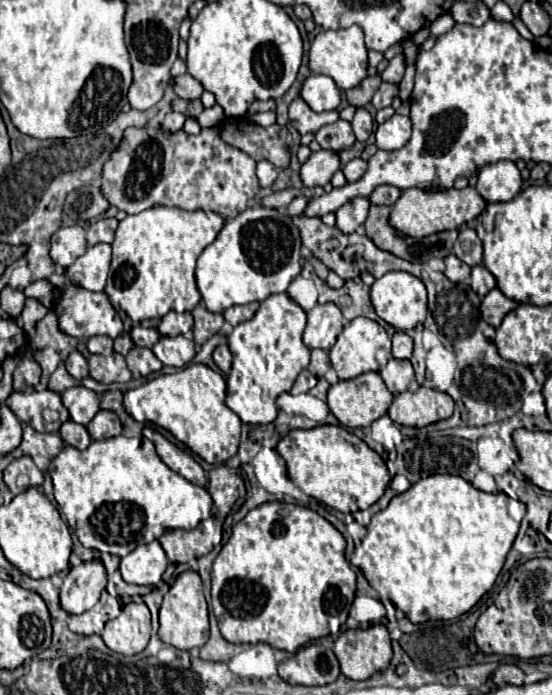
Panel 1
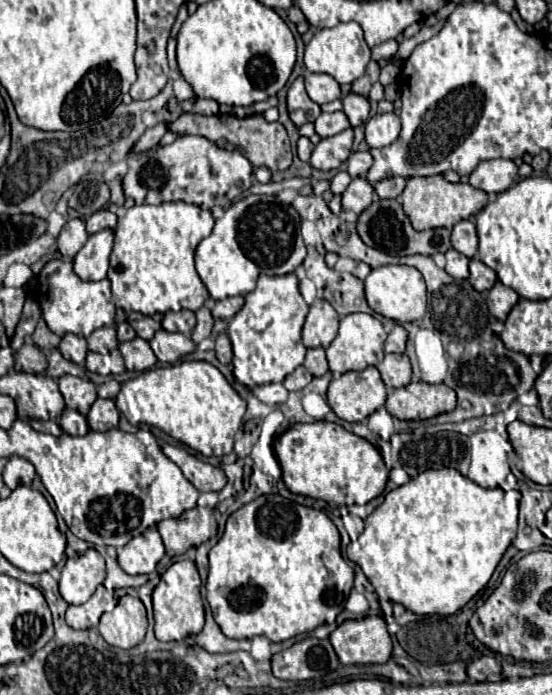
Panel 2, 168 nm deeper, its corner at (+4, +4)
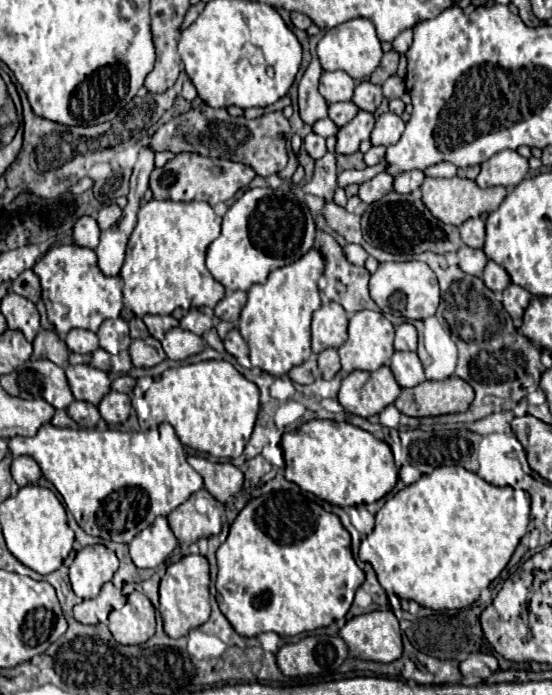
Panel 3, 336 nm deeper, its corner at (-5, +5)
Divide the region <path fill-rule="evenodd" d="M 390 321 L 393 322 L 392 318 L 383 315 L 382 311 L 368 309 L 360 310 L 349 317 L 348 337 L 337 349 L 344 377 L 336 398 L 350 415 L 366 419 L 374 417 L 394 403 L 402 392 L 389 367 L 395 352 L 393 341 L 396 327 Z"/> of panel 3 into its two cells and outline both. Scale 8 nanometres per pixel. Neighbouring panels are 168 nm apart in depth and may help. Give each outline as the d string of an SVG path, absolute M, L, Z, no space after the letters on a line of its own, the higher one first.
M360 310L354 316L349 317L348 337L344 344L337 349L343 374L356 370L374 371L381 366L389 366L394 354L393 341L395 338L396 324L392 318L383 315L382 311Z
M389 366L344 374L341 384L336 398L344 411L366 419L380 414L402 392Z

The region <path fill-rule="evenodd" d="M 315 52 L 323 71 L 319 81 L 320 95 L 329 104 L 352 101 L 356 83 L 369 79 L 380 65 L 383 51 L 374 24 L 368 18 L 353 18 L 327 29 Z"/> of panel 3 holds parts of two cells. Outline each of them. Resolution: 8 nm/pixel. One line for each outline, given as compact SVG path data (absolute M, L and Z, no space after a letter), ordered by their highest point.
M353 18L335 28L327 29L323 35L315 50L323 71L342 70L356 83L360 83L369 79L372 72L380 65L383 55L381 40L376 35L374 24L368 18Z
M342 70L322 71L319 92L329 104L348 102L352 101L355 85L356 81Z

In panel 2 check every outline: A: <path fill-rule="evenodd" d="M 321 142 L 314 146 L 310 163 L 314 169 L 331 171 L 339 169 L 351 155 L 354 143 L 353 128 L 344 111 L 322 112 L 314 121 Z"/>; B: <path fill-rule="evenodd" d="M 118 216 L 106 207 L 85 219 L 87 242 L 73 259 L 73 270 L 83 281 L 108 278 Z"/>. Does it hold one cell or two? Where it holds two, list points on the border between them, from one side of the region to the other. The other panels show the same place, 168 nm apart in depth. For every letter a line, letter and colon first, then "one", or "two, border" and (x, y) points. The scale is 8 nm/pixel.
A: two, border (349, 126), (334, 135), (322, 138)
B: two, border (113, 228), (104, 228), (101, 231), (88, 234)

